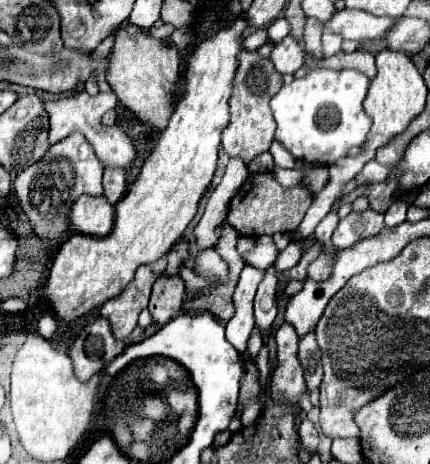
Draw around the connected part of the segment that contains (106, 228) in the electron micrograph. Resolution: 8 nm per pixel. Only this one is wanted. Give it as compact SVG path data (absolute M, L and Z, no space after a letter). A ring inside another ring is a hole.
M82 195L72 207L72 227L88 237L106 237L114 225L114 207L104 195Z

